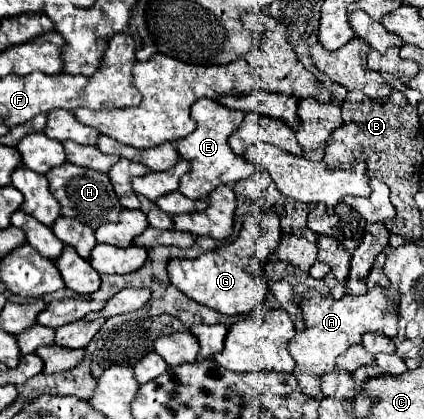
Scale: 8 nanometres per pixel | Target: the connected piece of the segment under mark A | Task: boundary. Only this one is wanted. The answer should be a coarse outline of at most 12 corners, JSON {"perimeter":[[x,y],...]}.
{"perimeter":[[375,285],[365,295],[299,305],[305,331],[289,343],[303,393],[323,399],[321,377],[365,331],[395,337],[397,305]]}

